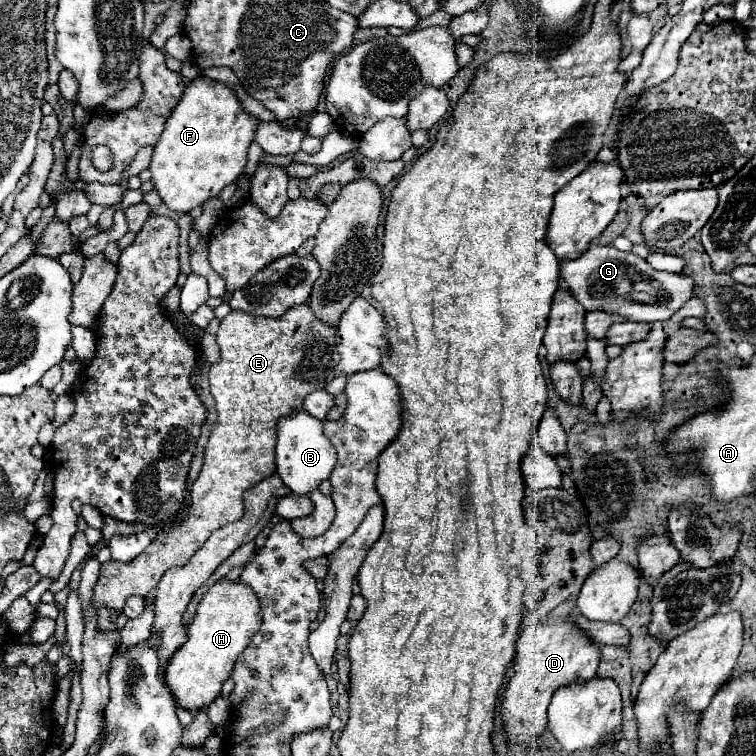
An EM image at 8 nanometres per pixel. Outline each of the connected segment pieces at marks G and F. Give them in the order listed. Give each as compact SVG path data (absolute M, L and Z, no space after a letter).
M592 242L580 258L564 260L560 266L564 284L586 310L598 308L634 322L666 322L694 292L694 282L688 276L654 270L644 258L632 252L620 252L614 246L600 246L598 242Z
M210 78L192 80L154 146L150 172L164 204L176 212L190 212L208 198L218 196L224 186L236 182L246 166L246 152L256 128L258 118L244 110L230 86Z

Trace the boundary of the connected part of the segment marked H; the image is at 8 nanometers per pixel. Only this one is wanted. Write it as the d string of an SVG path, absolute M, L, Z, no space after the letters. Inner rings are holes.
M218 580L216 584L212 584L200 606L198 612L194 616L194 622L188 626L188 640L186 644L170 658L168 666L166 666L166 684L170 688L170 692L176 696L178 706L186 708L186 710L202 710L208 704L212 704L220 692L222 692L222 684L224 680L232 674L234 662L240 656L242 648L246 648L252 640L252 636L256 634L256 630L262 624L262 610L258 604L258 598L254 596L254 590L242 582L236 580Z

